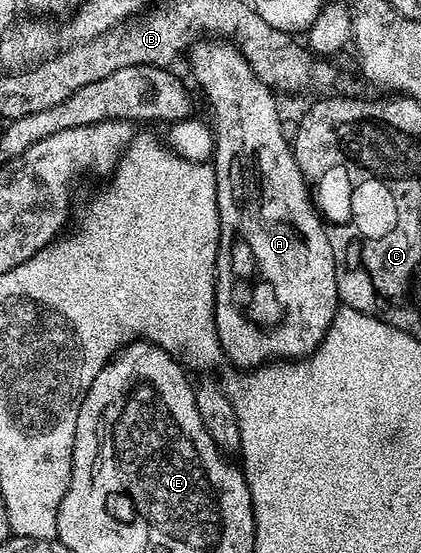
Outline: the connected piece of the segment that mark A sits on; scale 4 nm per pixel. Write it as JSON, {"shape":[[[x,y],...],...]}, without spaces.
{"shape":[[[219,37],[199,38],[189,48],[190,71],[196,82],[202,86],[208,102],[214,106],[212,130],[214,132],[214,154],[212,166],[214,168],[214,188],[216,189],[216,205],[218,206],[218,220],[220,221],[220,237],[218,238],[218,256],[214,266],[214,324],[218,330],[218,340],[223,354],[236,363],[242,365],[262,365],[267,361],[297,361],[315,350],[322,343],[330,322],[334,320],[334,313],[340,306],[338,298],[338,282],[336,281],[336,265],[332,257],[332,245],[328,245],[326,225],[322,216],[318,214],[300,169],[296,165],[294,149],[289,138],[282,136],[282,119],[278,116],[278,103],[263,79],[250,67],[250,63],[241,54],[233,42]]]}

